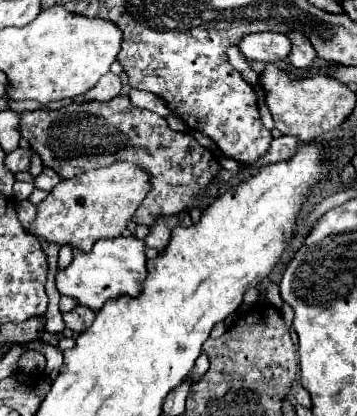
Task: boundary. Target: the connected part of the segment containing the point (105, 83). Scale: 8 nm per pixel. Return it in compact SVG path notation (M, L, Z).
M106 73L94 89L90 89L88 93L84 93L82 97L72 99L72 103L86 103L86 101L110 101L112 97L116 97L120 93L120 79L114 73Z

